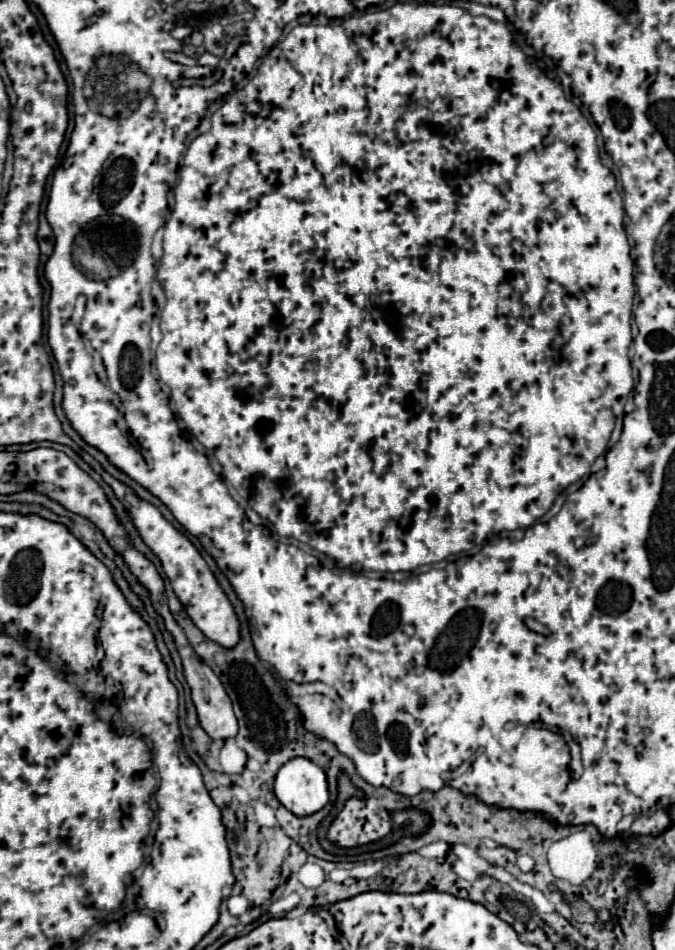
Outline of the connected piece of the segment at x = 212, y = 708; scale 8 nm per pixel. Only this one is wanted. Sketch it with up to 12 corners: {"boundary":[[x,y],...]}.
{"boundary":[[172,631],[200,727],[212,739],[238,733],[220,679]]}

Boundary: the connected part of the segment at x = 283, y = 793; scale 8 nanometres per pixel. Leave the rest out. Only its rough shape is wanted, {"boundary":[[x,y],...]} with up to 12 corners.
{"boundary":[[306,757],[278,769],[274,793],[298,817],[330,799],[324,771]]}

